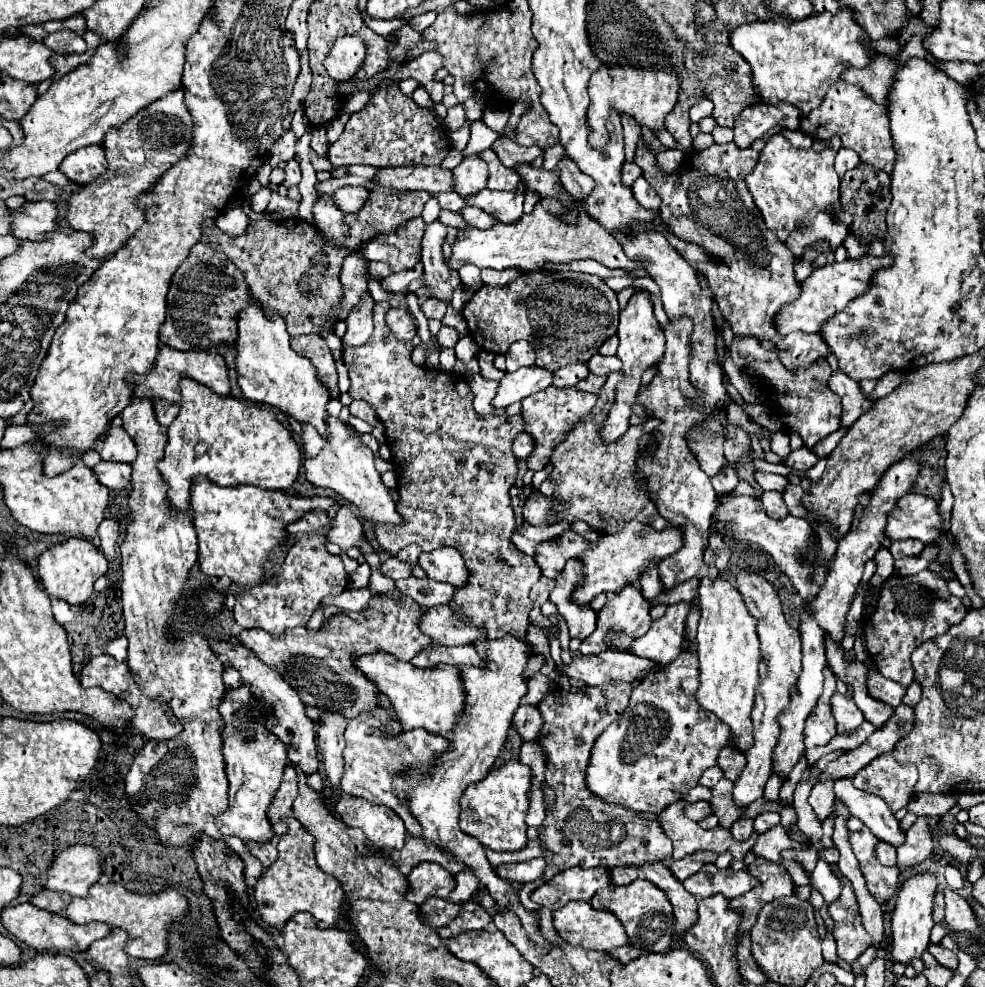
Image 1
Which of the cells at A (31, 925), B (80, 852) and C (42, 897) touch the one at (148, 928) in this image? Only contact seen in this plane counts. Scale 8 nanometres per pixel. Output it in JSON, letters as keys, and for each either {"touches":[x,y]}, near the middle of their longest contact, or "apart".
{"A":{"touches":[85,923]},"B":{"touches":[87,891]},"C":{"touches":[67,905]}}

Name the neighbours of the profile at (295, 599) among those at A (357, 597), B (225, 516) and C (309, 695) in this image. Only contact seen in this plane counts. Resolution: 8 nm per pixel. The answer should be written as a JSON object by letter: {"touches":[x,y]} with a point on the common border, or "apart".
{"A":{"touches":[332,594]},"B":{"touches":[254,584]},"C":{"touches":[273,633]}}

